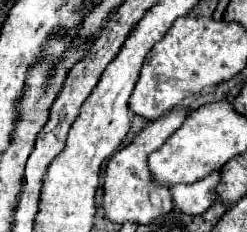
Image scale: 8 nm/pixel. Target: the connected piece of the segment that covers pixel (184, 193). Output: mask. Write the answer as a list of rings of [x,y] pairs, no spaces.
[[[212,173],[204,181],[196,181],[192,185],[174,185],[172,203],[180,213],[186,215],[202,215],[216,199],[216,185],[220,183],[220,173]]]

